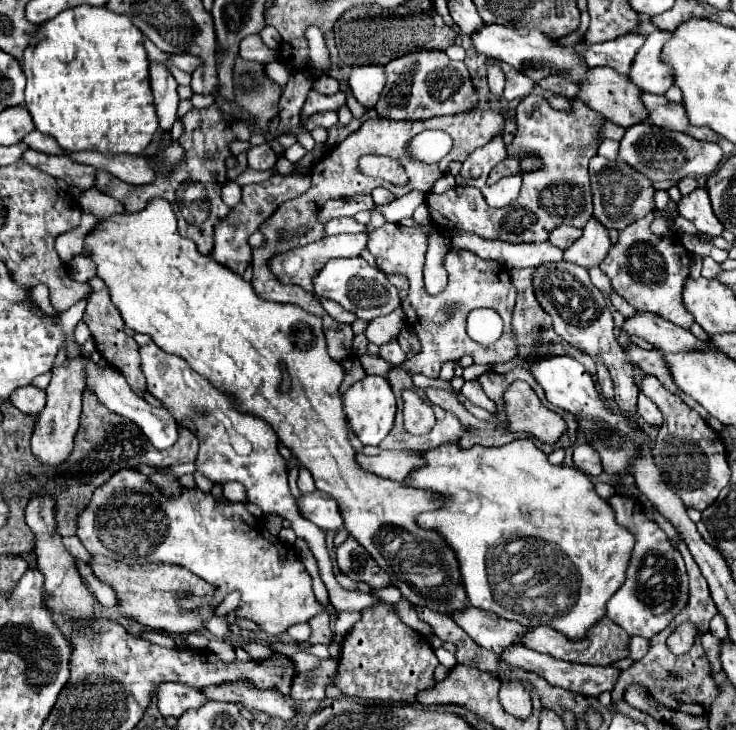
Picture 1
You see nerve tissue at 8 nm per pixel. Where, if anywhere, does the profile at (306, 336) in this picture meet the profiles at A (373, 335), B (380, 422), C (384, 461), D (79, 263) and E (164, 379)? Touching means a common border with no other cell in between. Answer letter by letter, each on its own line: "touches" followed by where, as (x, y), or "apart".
A: apart
B: touches (342, 408)
C: touches (373, 472)
D: touches (92, 261)
E: touches (217, 387)

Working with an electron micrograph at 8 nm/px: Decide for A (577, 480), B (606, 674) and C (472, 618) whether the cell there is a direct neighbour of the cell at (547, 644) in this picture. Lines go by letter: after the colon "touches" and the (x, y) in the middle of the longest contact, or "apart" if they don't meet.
A: touches (564, 634)
B: touches (562, 658)
C: touches (521, 635)

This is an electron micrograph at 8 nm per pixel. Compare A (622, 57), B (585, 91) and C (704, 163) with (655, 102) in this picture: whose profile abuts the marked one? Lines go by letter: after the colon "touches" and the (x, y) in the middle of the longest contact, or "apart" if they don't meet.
A: apart
B: touches (643, 106)
C: touches (680, 131)

